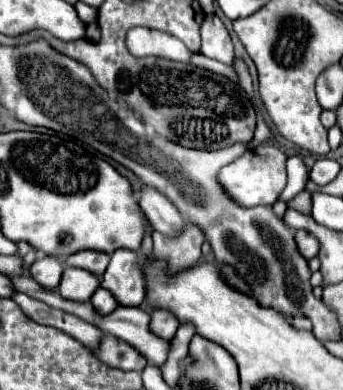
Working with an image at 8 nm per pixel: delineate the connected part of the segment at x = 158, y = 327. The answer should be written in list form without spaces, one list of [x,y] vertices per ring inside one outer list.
[[[154,310],[150,314],[150,332],[156,334],[162,340],[170,340],[178,330],[176,318],[172,318],[172,314],[168,314],[166,310]]]

